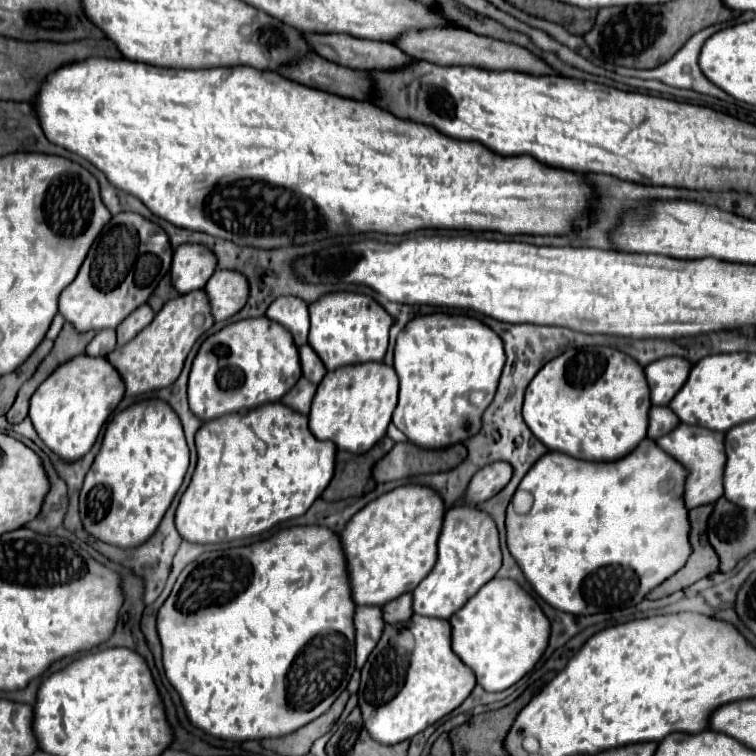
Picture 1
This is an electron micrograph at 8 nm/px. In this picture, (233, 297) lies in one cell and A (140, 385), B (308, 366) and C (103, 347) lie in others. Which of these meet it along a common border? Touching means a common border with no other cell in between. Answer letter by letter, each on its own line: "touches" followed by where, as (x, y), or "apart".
A: touches (210, 304)
B: apart
C: apart

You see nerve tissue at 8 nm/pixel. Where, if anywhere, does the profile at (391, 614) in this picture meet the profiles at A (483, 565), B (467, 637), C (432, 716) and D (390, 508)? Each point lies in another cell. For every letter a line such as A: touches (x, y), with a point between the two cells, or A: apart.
A: touches (412, 603)
B: apart
C: touches (400, 623)
D: touches (397, 597)

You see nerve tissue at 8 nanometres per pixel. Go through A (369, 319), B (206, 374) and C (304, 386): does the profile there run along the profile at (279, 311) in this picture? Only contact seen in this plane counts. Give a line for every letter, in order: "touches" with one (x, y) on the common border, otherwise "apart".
A: touches (309, 323)
B: touches (284, 327)
C: apart

